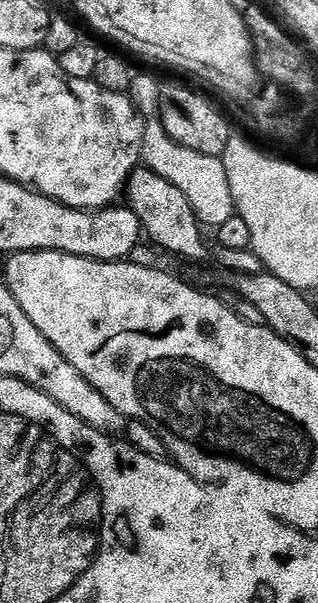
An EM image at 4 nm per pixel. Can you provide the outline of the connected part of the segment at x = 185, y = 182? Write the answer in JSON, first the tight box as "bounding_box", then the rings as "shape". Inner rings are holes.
{"bounding_box":[130,72,236,227],"shape":[[[137,72],[132,79],[130,96],[134,107],[144,118],[144,151],[142,161],[147,168],[154,170],[162,179],[167,179],[186,195],[190,207],[194,207],[194,215],[204,227],[215,227],[226,223],[226,219],[236,216],[234,195],[230,195],[230,179],[226,179],[226,167],[223,160],[210,155],[202,155],[198,151],[190,151],[190,147],[182,147],[166,135],[166,127],[160,118],[160,85],[148,73]]]}

